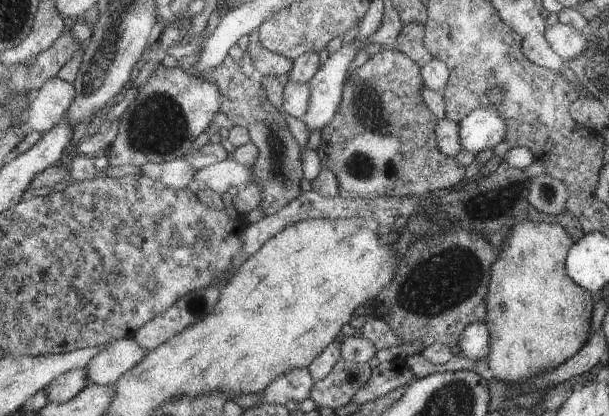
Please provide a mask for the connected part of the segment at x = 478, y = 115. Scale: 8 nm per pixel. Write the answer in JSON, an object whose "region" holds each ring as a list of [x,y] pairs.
{"region":[[[476,107],[459,122],[460,144],[470,153],[494,149],[507,137],[507,121],[488,107]]]}

